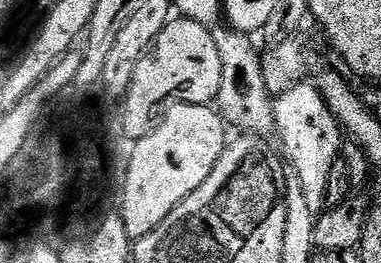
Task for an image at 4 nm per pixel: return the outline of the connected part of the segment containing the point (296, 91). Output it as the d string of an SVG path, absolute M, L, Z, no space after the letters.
M295 85L274 99L274 125L277 138L282 138L282 151L289 170L300 181L308 209L315 213L326 207L326 182L336 162L334 156L334 115L313 86Z

